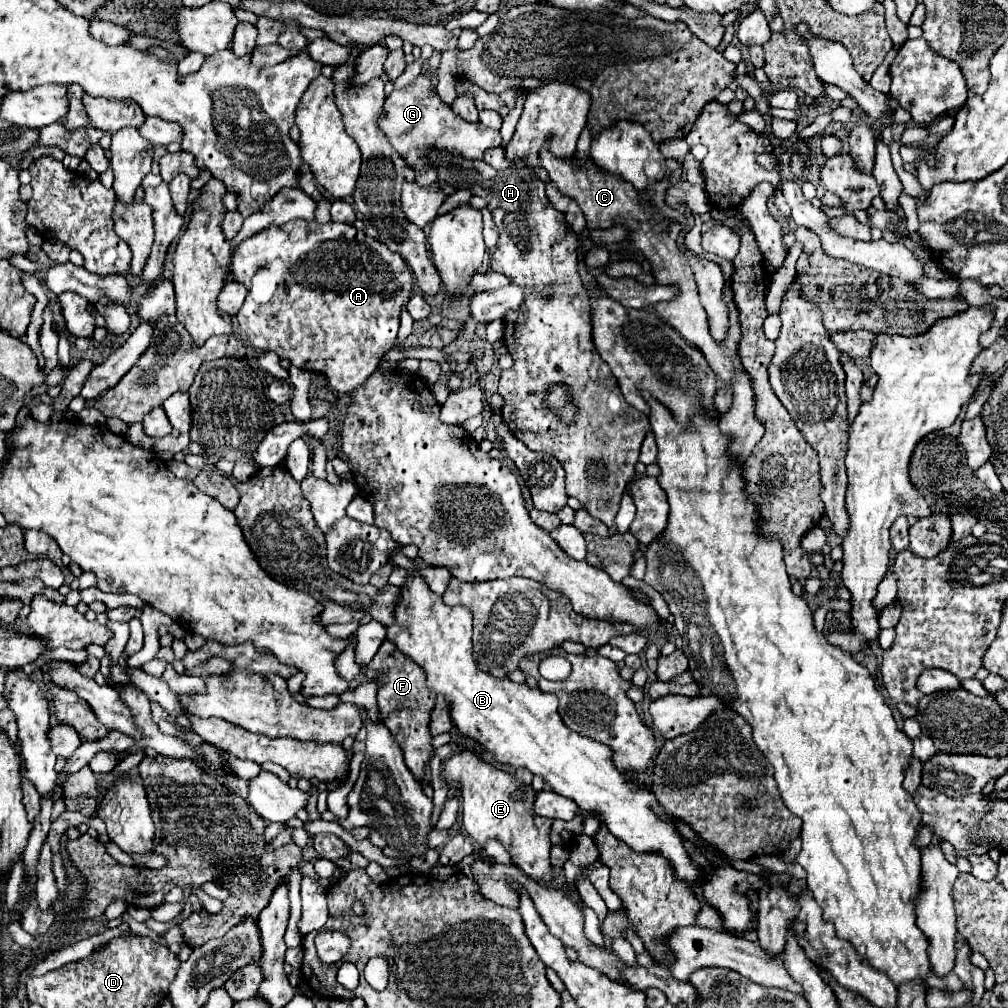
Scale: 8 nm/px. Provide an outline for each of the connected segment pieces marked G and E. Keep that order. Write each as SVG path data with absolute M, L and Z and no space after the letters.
M421 74L413 80L411 86L403 90L393 90L385 100L385 116L379 122L379 128L389 136L393 148L415 168L419 184L437 182L437 174L431 166L427 166L427 148L447 148L455 154L461 154L471 160L481 160L483 152L491 146L501 146L501 136L497 130L485 128L481 122L471 124L461 120L453 110L439 100L439 96L431 90L429 76Z
M461 750L443 762L445 780L459 786L463 796L463 826L471 838L483 846L487 838L499 838L511 854L515 866L529 874L537 882L549 882L553 878L549 862L549 818L539 818L531 804L535 800L533 788L521 788L521 784L507 772L483 762L469 750Z

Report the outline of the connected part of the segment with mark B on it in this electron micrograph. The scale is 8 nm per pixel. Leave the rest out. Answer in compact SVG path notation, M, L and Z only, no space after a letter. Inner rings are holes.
M413 576L407 580L401 602L395 608L395 622L387 626L387 638L425 670L427 686L431 692L445 696L449 714L461 734L477 740L501 764L531 770L557 794L575 800L581 810L591 812L595 818L601 816L609 832L633 850L663 854L671 860L677 878L703 880L703 872L689 860L675 824L657 818L657 812L665 810L655 796L643 786L625 780L613 766L611 750L605 744L569 730L557 714L555 696L527 684L515 684L509 678L493 678L477 668L471 656L471 620L469 608L445 606L423 578Z

